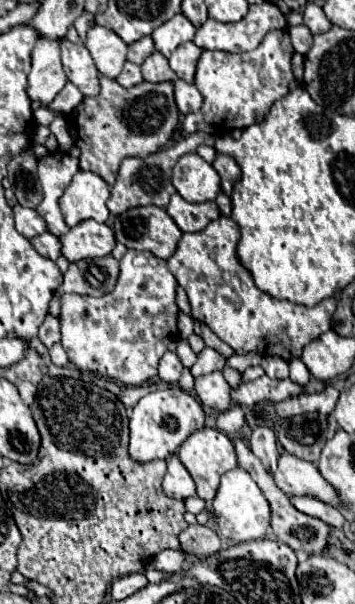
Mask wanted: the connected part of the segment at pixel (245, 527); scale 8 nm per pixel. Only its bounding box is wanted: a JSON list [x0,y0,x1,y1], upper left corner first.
[213,468,271,542]

